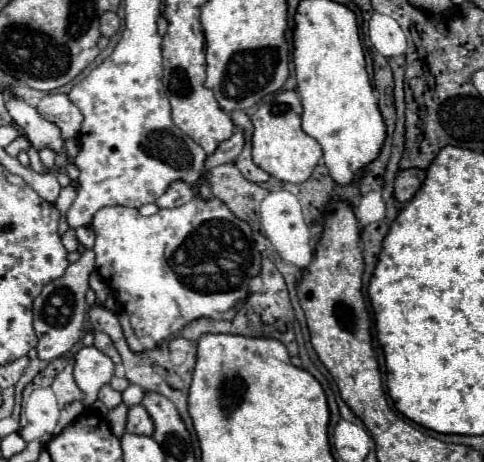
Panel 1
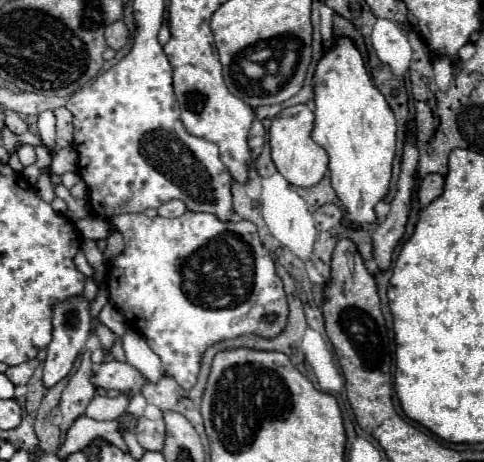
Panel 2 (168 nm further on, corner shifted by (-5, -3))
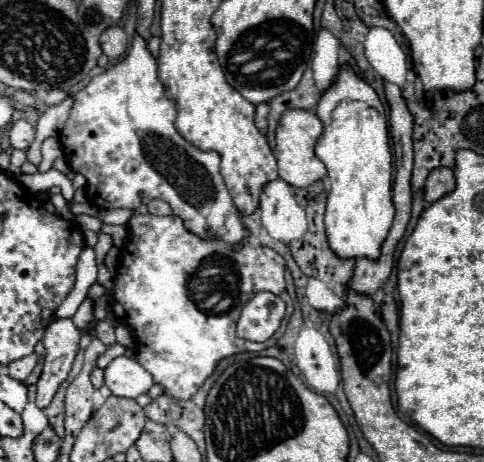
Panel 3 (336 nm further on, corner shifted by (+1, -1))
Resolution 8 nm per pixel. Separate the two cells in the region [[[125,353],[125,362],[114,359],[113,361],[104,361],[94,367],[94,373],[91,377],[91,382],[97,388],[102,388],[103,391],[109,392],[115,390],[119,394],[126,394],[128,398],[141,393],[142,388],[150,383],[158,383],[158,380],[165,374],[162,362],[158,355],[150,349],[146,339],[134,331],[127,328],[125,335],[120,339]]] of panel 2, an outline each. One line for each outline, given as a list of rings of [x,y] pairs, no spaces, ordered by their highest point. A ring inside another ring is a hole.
[[[127,328],[120,340],[126,356],[125,362],[140,370],[150,383],[158,383],[165,374],[163,365],[158,355],[150,349],[146,339],[138,331]]]
[[[114,359],[96,365],[91,382],[105,392],[115,390],[119,394],[126,394],[128,398],[131,398],[137,393],[141,393],[142,388],[149,381],[140,370],[130,363]]]

